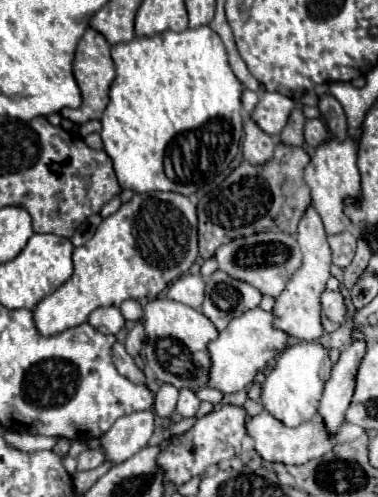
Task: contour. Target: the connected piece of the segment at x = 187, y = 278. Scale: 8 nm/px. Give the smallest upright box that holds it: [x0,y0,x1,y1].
[168,274,204,310]

